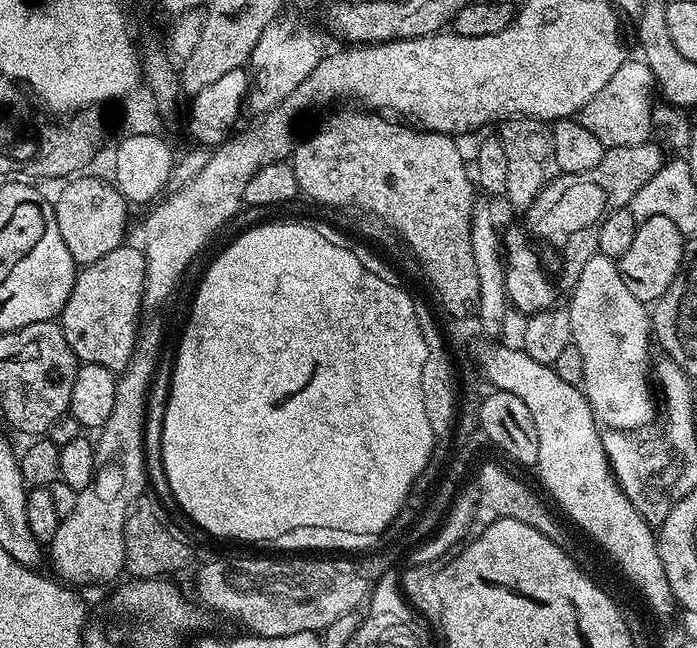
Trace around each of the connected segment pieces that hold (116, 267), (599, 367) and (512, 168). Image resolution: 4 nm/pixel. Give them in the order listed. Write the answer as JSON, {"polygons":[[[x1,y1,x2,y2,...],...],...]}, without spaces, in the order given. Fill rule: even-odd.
{"polygons":[[[121,246,110,250,110,254,106,254,102,258,98,258,98,262,93,264,85,264,76,273,76,281,74,286,70,290,70,298,66,302,64,309,60,311,58,317,58,323,60,329,64,332,66,342,70,342,70,350,74,350,76,359,81,364,93,364,94,366,102,366,106,370,110,370,113,374,120,374,127,367,131,360,131,356,134,354,137,339,141,333,142,317,140,318,140,311,145,311,145,305,143,300,144,283,146,282,146,270,147,270,147,259,144,257,143,251,139,247,128,248,129,246]],[[593,254,590,262,582,266,582,274,578,274,578,282,571,290,566,309,570,318,574,351,580,355,580,368,584,371,582,391,592,408,592,415,605,429,613,432,639,432,647,429,658,416,658,400,650,379,650,361,653,359,651,348,654,348,654,340,650,335,650,312,645,301,634,298,634,294,626,290,619,263]],[[513,118,499,125,498,139,506,150,506,200,519,210,527,210,544,187,558,176,558,158,554,158,554,134,543,120]]]}

